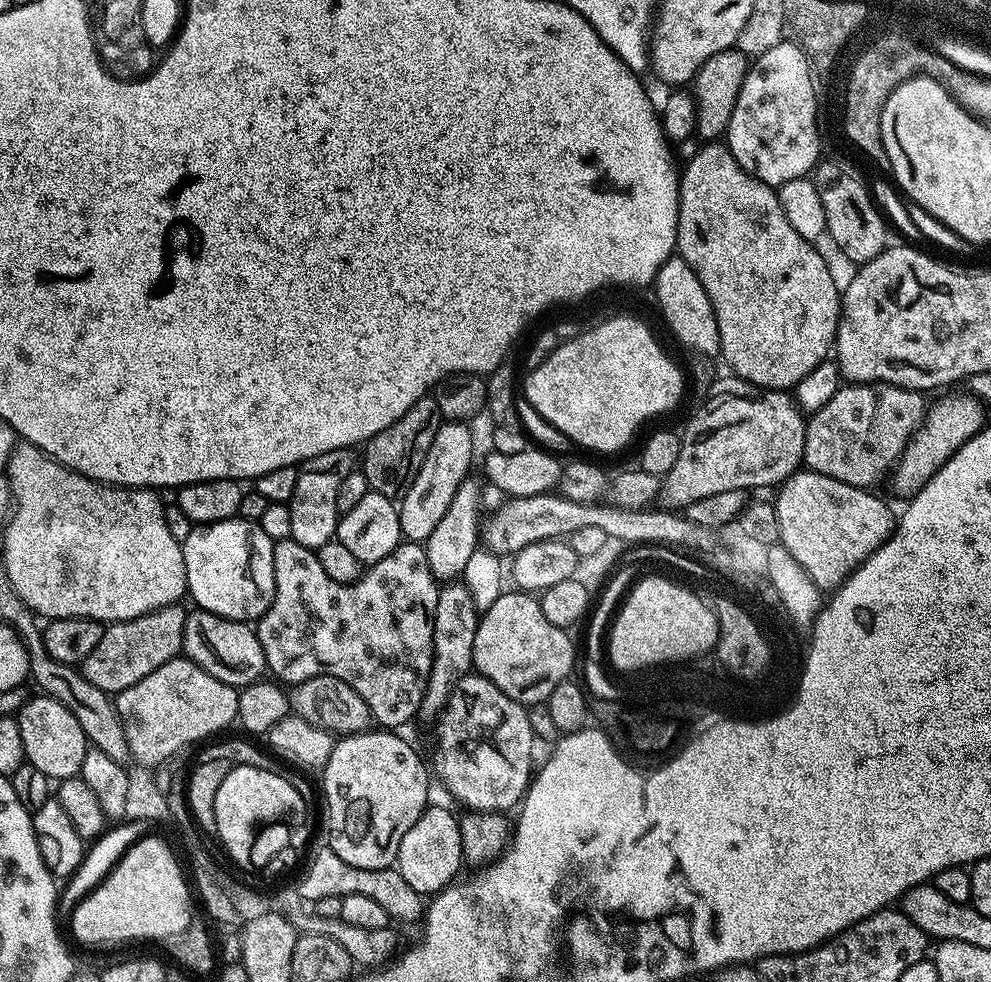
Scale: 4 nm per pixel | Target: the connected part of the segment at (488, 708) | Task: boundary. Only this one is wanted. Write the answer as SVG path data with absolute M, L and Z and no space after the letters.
M465 674L456 681L456 685L452 687L452 693L448 699L448 705L444 707L443 712L438 717L436 728L436 768L434 764L434 772L444 779L444 784L448 787L449 792L457 796L466 805L467 809L475 812L498 812L507 813L507 808L515 809L517 805L524 799L524 793L528 791L530 777L534 772L534 764L532 768L532 744L534 745L534 737L530 730L530 718L528 717L528 708L525 705L514 702L502 690L498 690L498 686L494 686L494 682L490 682L485 676L479 674Z

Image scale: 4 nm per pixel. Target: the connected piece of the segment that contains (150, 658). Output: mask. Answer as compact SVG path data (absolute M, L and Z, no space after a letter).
M180 604L159 608L133 620L117 620L105 627L102 639L90 654L78 665L80 672L98 690L115 694L142 682L146 674L154 674L158 666L177 659L184 645L185 609Z

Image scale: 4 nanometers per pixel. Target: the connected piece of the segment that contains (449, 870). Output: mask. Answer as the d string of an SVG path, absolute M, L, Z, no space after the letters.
M429 806L423 814L406 830L402 837L402 846L398 846L396 871L414 886L414 890L421 894L435 894L444 891L457 879L460 872L460 864L465 863L462 850L462 834L460 833L460 821L457 813L452 813L448 808L435 808Z

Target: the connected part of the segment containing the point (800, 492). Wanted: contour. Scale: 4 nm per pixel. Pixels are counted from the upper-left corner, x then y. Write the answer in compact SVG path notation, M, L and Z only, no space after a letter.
M797 470L779 485L777 492L780 493L774 497L774 503L778 514L779 543L790 550L794 558L798 558L798 566L802 566L806 574L810 574L810 578L821 590L841 588L852 575L852 571L890 539L898 523L897 513L892 513L891 506L882 497L875 496L875 491L855 488L811 470Z

